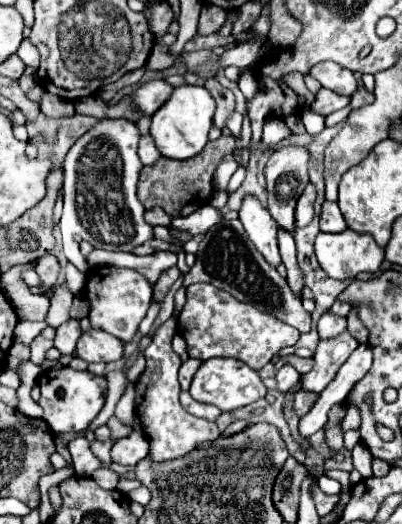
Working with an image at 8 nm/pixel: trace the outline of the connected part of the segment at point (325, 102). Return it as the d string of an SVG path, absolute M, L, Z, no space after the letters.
M321 88L315 96L315 102L311 104L311 110L321 114L321 116L327 116L327 114L331 114L331 112L335 112L347 104L349 104L347 96L341 96L341 94L327 90L327 88Z

